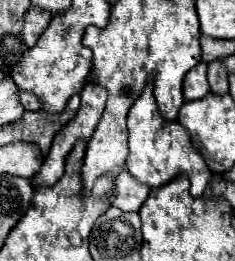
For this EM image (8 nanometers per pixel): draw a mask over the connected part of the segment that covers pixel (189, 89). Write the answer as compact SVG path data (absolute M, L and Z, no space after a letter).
M199 62L195 68L191 68L183 80L183 96L185 100L199 100L209 94L207 84L207 64Z

